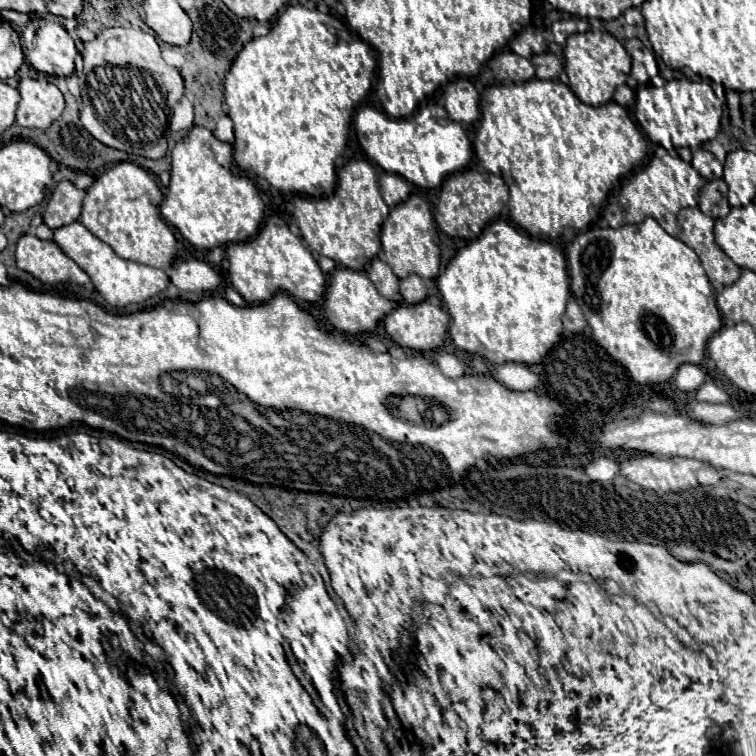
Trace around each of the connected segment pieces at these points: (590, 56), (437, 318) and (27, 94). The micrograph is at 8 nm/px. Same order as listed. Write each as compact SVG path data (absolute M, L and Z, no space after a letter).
M588 30L582 34L570 34L564 48L566 74L570 78L572 92L590 106L600 106L612 100L614 90L622 86L630 74L630 56L626 48L606 30Z
M430 302L400 304L384 318L384 328L390 338L416 352L428 352L444 344L448 332L448 314Z
M22 78L18 92L22 96L16 110L16 122L20 126L44 130L60 118L64 110L64 96L52 82Z

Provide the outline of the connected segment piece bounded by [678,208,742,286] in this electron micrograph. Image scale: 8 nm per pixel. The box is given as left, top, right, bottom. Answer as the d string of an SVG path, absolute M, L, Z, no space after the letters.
M684 208L678 212L678 224L678 238L698 254L710 280L728 286L740 278L742 268L714 242L714 220L710 216L700 212L700 208Z

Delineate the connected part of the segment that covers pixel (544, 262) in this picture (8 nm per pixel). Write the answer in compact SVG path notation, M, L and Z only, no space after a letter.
M506 220L492 222L478 240L472 240L460 249L440 272L436 284L452 318L450 336L460 350L480 354L492 364L536 364L560 340L562 314L570 296L566 258L552 242L524 234Z

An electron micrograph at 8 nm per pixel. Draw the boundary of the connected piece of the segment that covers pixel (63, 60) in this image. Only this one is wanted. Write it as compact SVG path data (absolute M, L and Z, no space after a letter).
M34 16L20 32L26 60L44 74L70 76L74 72L74 58L78 56L74 40L60 22Z

